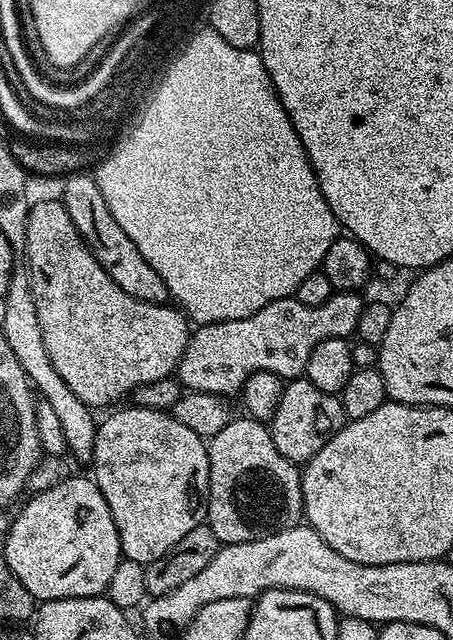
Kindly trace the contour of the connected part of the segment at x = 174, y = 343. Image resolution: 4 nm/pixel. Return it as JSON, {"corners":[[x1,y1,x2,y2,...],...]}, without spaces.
{"corners":[[60,199,41,200,38,204,36,201,30,207,24,259,47,357,80,402,92,410,108,409,121,402,116,400,124,396,126,399,137,388,167,379,176,373,177,363,181,361,191,335,191,324,184,311,169,302,152,304,131,298,131,294,123,294,123,290,111,282,111,274,99,266,79,230,75,230,75,222,71,222,71,214,67,214]]}

